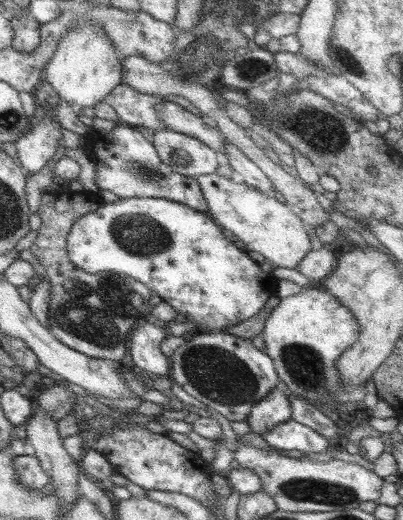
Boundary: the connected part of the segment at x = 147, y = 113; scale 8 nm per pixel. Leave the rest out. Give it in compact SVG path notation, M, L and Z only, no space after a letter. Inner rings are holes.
M121 83L104 97L104 101L117 113L117 124L143 126L151 133L156 129L166 129L158 119L155 106L163 103L162 96L141 93Z

